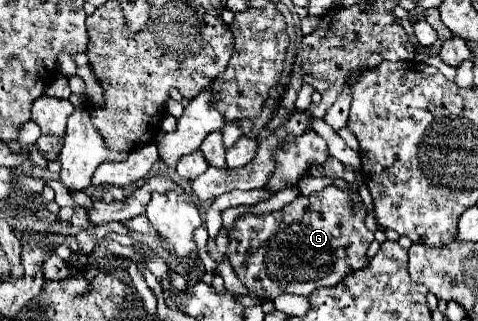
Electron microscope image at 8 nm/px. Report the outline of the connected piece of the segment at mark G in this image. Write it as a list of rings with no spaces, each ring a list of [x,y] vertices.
[[[348,183],[348,189],[328,185],[318,193],[296,197],[290,205],[282,207],[280,211],[270,211],[262,215],[246,213],[238,217],[228,233],[230,243],[226,249],[226,257],[236,277],[248,289],[250,297],[256,297],[260,301],[264,299],[272,301],[280,293],[308,297],[312,291],[320,287],[334,287],[348,273],[368,267],[370,261],[366,257],[366,251],[374,241],[374,233],[364,225],[364,217],[366,217],[366,207],[358,195],[356,183]]]

